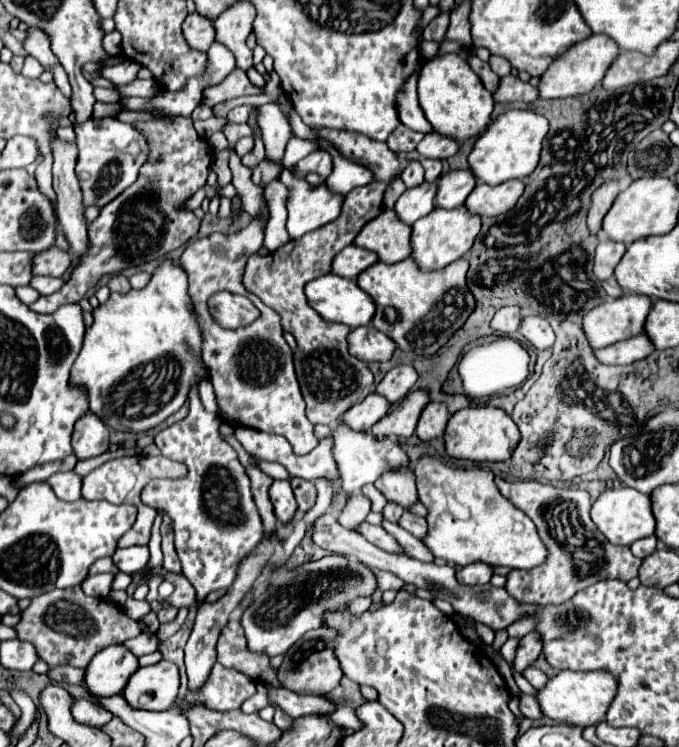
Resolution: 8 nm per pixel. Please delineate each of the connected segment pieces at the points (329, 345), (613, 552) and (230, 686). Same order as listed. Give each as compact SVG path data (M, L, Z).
M371 182L359 188L353 188L345 194L345 206L335 222L325 224L297 240L289 240L283 248L267 256L249 256L243 284L249 292L259 296L269 308L281 316L281 326L285 332L291 332L297 340L295 348L295 370L301 384L301 392L307 404L307 418L311 424L335 426L337 420L357 402L361 402L369 388L373 386L373 374L367 364L347 350L349 328L337 322L323 320L305 298L305 284L331 272L331 262L345 246L353 244L361 228L381 214L383 194L387 182Z
M495 478L495 484L499 488L499 492L509 498L515 506L519 506L519 510L523 510L533 524L537 526L537 532L543 540L543 544L547 544L547 560L539 566L539 568L531 568L531 570L511 570L507 574L507 592L519 600L519 602L529 602L529 604L563 604L567 600L571 600L577 592L581 592L583 588L595 584L601 576L609 578L609 580L623 580L629 582L631 578L637 576L637 570L641 566L641 560L637 556L633 556L633 552L629 550L629 546L615 546L611 544L593 524L589 510L591 510L591 496L585 490L573 490L573 488L555 488L551 484L541 484L537 480L517 480L517 482L507 482L503 478Z
M215 664L209 678L205 680L205 684L199 690L187 690L183 700L177 706L171 706L173 712L185 712L193 706L205 706L211 710L219 710L219 712L229 712L229 710L237 710L243 700L247 700L249 696L255 694L255 680L225 668L221 664Z

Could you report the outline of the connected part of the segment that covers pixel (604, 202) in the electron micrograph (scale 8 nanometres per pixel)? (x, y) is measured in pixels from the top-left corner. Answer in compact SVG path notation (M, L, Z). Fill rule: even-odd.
M611 180L611 182L605 182L595 194L593 194L593 200L591 200L591 210L589 210L589 216L587 216L587 226L589 226L589 232L591 234L597 234L601 230L601 222L605 218L605 214L609 212L611 204L615 202L619 194L619 188L617 188L617 182Z

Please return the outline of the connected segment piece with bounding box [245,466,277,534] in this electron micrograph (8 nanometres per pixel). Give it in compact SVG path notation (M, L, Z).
M247 466L245 468L249 480L251 480L251 492L253 492L253 500L259 508L259 514L263 518L263 526L265 532L275 532L277 528L277 520L275 520L275 512L271 508L271 500L269 500L269 486L273 482L271 476L267 476L265 472L261 472L257 466Z

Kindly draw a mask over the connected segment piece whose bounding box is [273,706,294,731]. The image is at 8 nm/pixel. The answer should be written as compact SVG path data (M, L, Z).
M275 707L275 714L273 718L274 724L282 731L291 727L294 719L286 715L279 707Z

